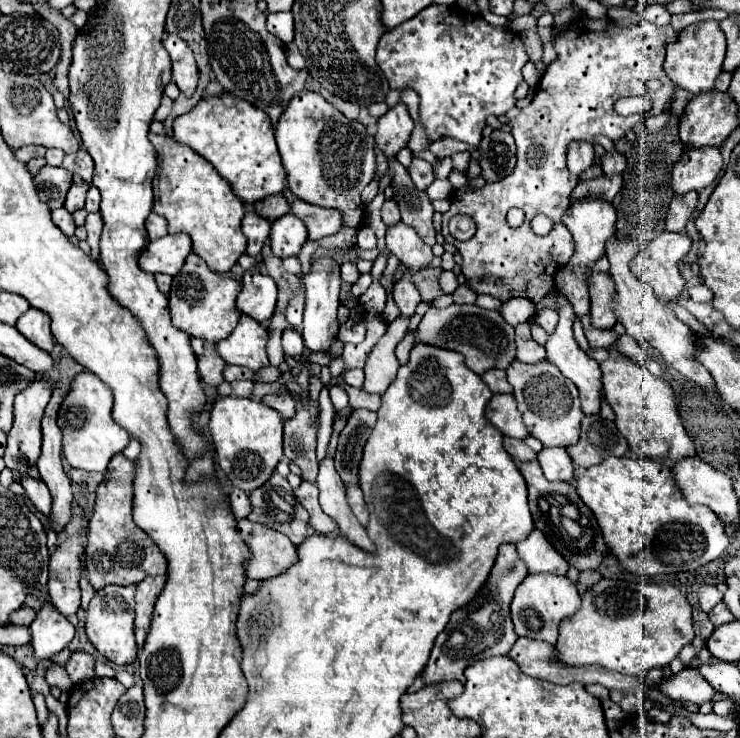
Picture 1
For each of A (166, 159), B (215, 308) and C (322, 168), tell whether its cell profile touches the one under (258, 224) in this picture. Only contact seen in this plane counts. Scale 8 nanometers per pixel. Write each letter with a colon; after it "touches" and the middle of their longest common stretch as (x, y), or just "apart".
A: touches (243, 232)
B: apart
C: apart

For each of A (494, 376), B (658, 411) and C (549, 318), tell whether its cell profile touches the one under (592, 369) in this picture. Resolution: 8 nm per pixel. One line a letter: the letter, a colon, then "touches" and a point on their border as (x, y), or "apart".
A: apart
B: touches (601, 379)
C: touches (553, 329)

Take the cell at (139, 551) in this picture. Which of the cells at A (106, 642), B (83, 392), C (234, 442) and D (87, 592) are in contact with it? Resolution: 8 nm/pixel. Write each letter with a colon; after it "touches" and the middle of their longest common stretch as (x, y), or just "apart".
A: touches (115, 584)
B: touches (110, 460)
C: apart
D: touches (89, 582)

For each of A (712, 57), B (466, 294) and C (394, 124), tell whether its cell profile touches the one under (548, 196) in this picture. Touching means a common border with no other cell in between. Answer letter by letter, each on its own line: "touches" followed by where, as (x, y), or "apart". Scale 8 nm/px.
A: touches (664, 61)
B: touches (471, 288)
C: apart

